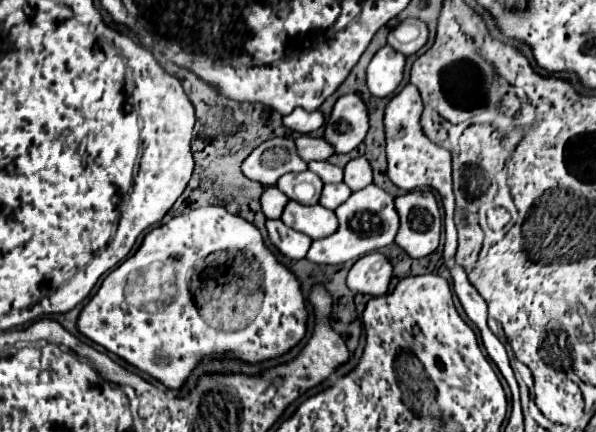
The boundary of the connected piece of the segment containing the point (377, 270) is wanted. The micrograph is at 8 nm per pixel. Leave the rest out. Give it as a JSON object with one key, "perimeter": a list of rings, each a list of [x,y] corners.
{"perimeter":[[[372,252],[368,256],[362,256],[350,268],[346,284],[352,292],[382,296],[388,292],[390,276],[392,276],[392,264],[388,262],[388,258],[380,252]]]}

